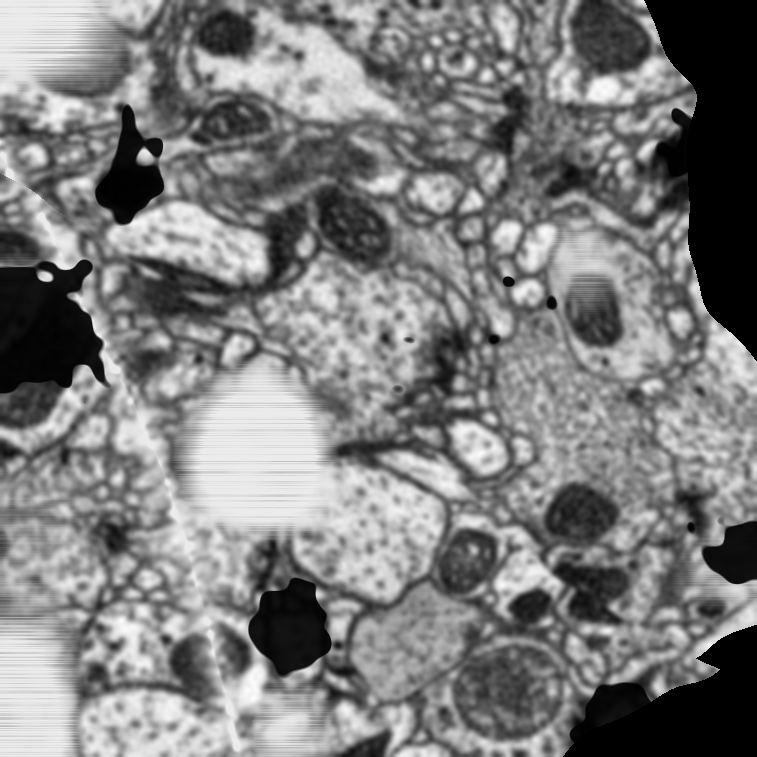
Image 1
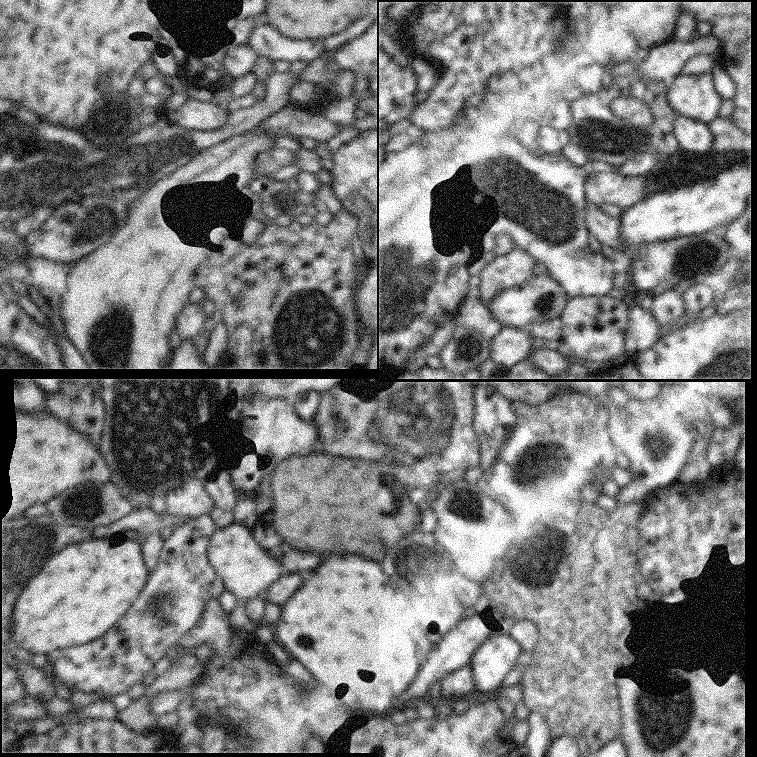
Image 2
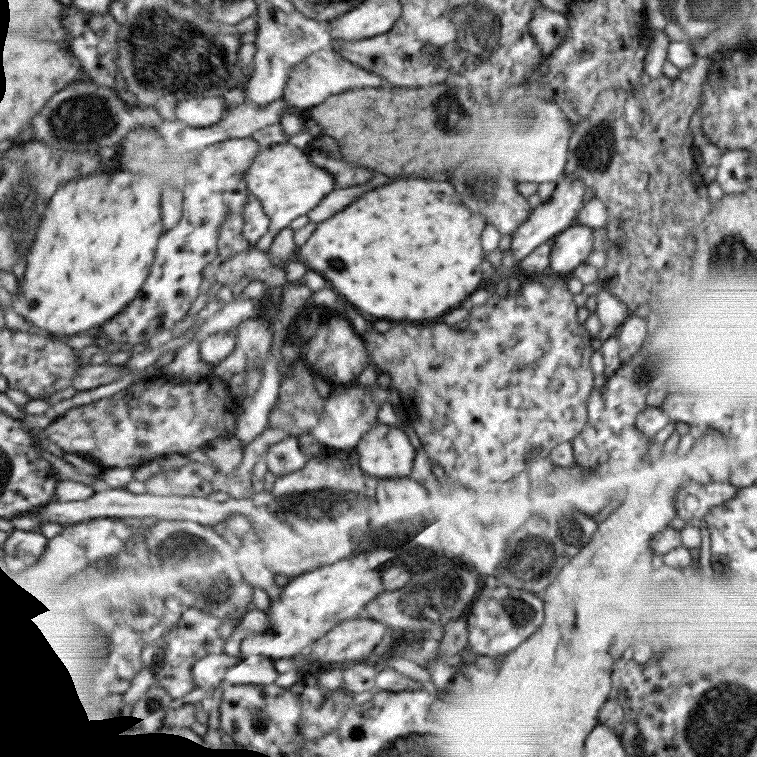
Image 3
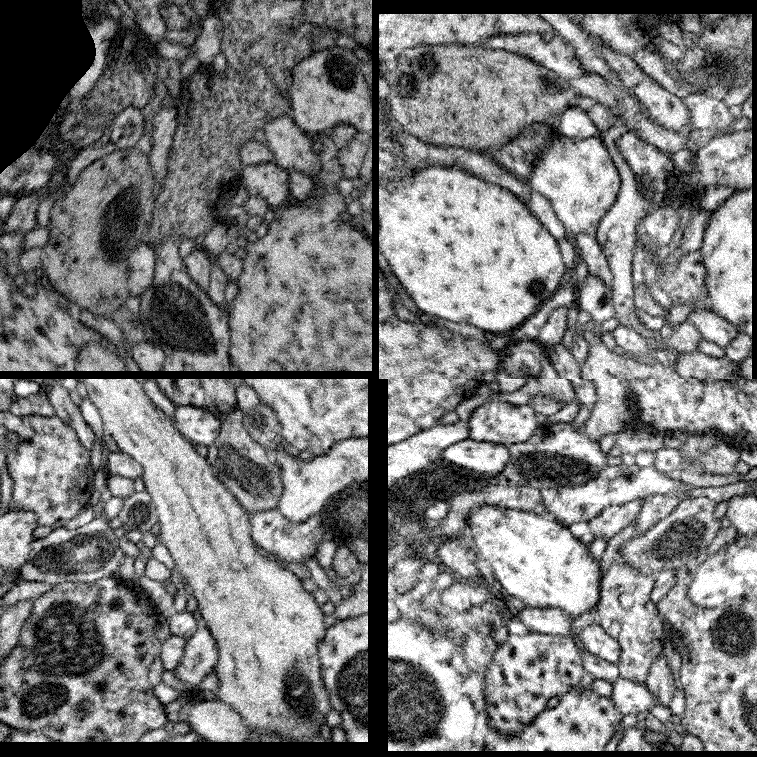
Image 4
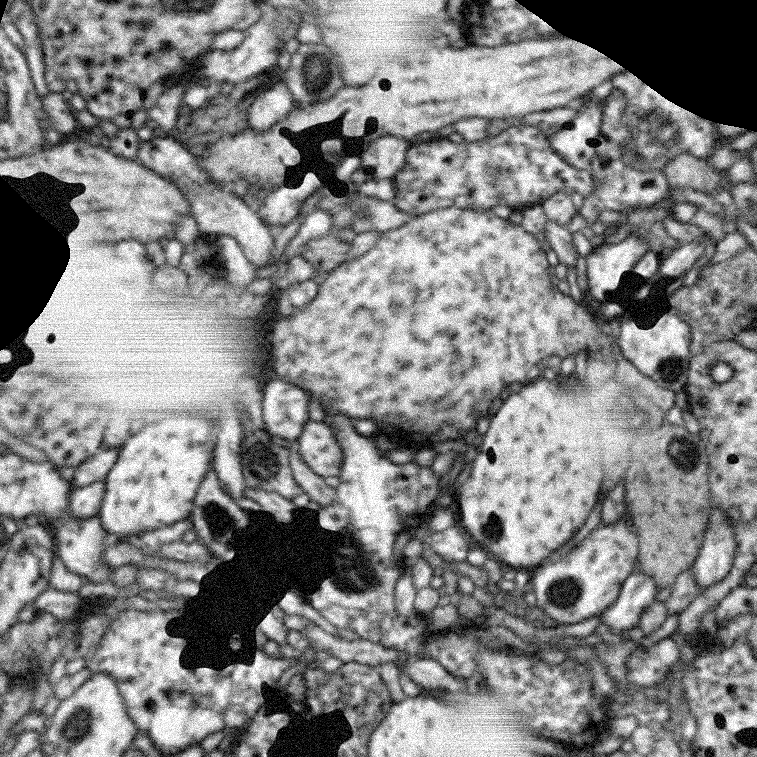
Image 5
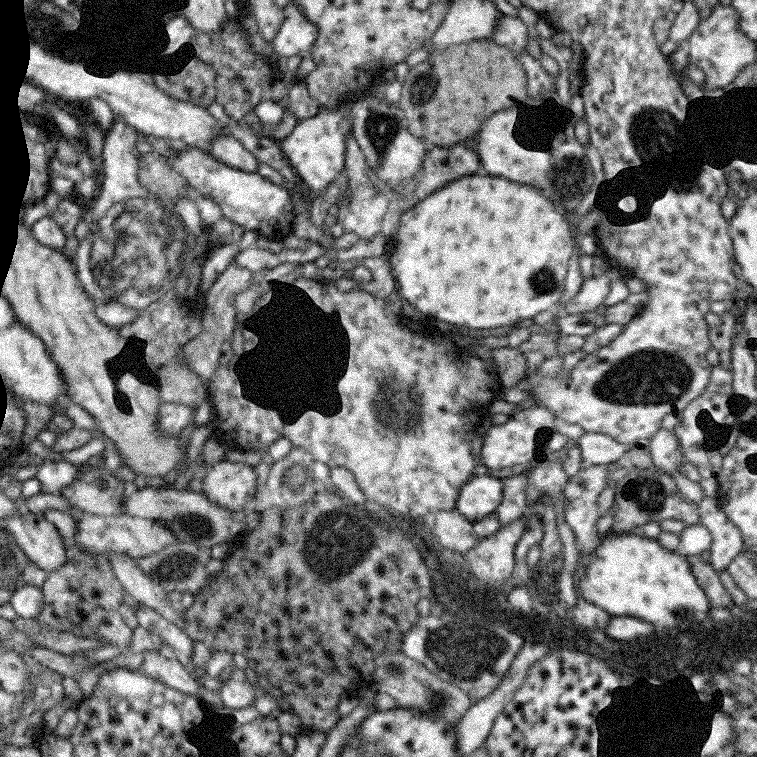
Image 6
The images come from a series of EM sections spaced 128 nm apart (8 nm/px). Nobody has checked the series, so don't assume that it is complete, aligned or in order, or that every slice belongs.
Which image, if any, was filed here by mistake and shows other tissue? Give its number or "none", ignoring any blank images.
none

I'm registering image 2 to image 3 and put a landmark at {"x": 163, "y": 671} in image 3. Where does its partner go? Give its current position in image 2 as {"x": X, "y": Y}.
{"x": 483, "y": 300}

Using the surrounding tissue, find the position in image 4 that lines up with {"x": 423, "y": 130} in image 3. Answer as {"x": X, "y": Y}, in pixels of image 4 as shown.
{"x": 449, "y": 97}

